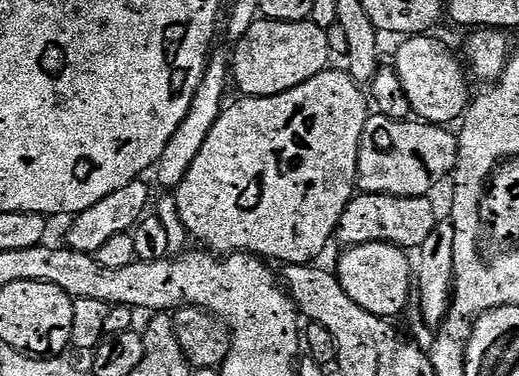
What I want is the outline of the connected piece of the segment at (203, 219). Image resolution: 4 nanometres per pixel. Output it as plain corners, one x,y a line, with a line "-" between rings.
327,70
316,74
316,78
308,78
300,86
292,90
280,93
279,96
247,96
238,98
234,105
223,107
219,117
216,118
215,125
212,126
211,133
204,141
204,146
200,149
200,154
196,155
196,160
184,174
184,178
179,182
176,189
176,199
178,202
178,213
182,219
182,224
186,227
187,233
199,240
199,245
205,246
214,254
233,254
244,252
267,261
282,260
283,265
287,264
310,264
326,247
330,240
335,239
340,222
340,214
348,206
348,202
353,200
358,187
358,151
360,150
360,134
364,134
366,117
368,115
368,96
359,84
351,78
350,73
345,70

